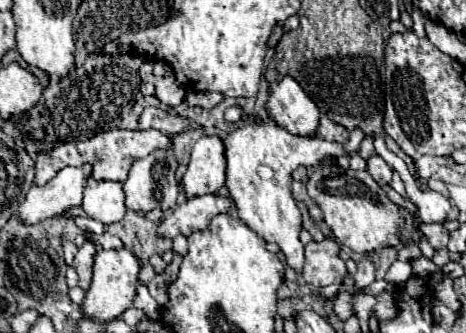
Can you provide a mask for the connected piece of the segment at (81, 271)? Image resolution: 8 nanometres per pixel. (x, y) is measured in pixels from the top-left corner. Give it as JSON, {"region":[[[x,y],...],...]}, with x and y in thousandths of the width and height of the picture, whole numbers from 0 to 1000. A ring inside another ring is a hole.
{"region":[[[180,724],[176,742],[167,742],[163,766],[159,766],[159,790],[155,802],[163,808],[167,832],[172,832],[172,862],[185,874],[193,862],[193,838],[197,838],[197,796],[202,796],[202,730]]]}

